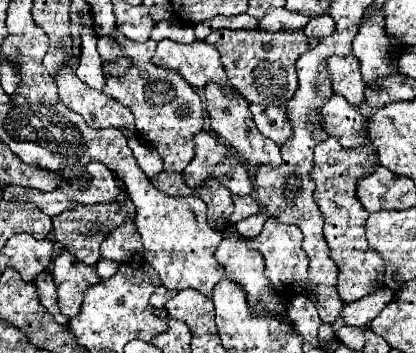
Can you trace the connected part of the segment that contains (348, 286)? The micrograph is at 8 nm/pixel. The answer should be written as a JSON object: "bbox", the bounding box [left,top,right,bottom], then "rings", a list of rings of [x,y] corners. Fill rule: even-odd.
{"bbox":[310,138,384,304],"rings":[[[326,138],[314,148],[314,168],[310,176],[316,184],[314,200],[324,216],[324,238],[330,248],[330,256],[338,266],[338,296],[348,304],[364,298],[366,294],[384,286],[384,264],[378,252],[370,250],[364,238],[364,224],[368,220],[366,208],[358,202],[356,180],[374,170],[378,164],[374,146],[368,148],[342,148],[334,138]]]}

